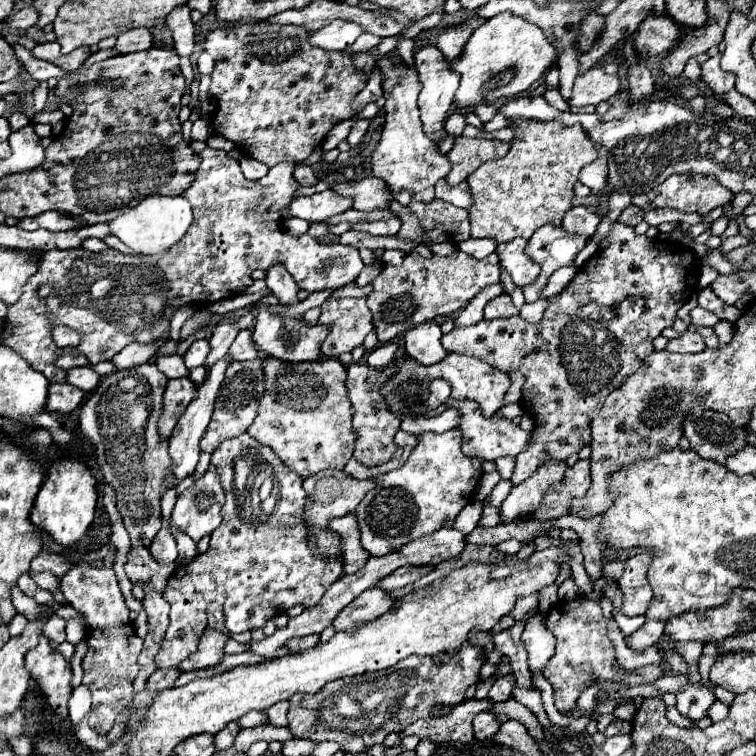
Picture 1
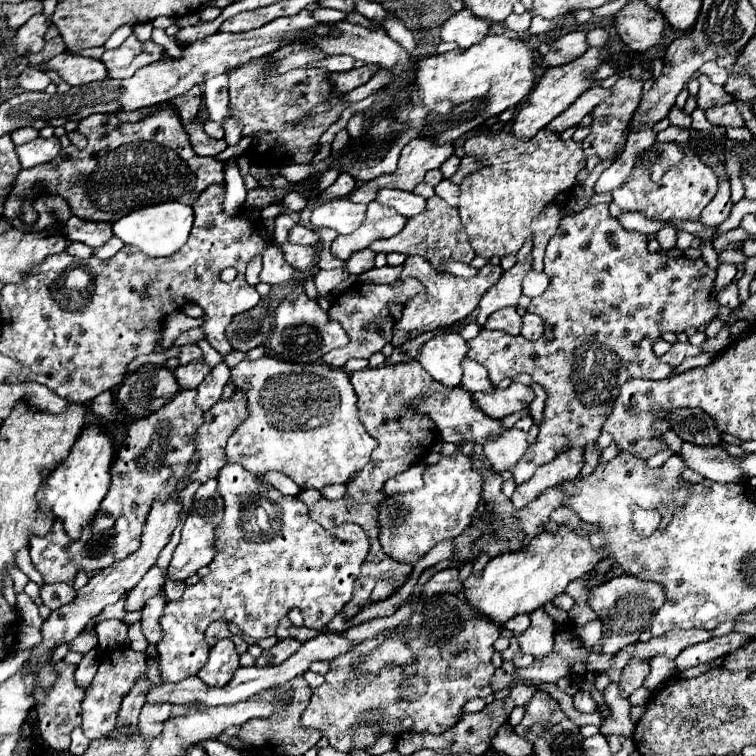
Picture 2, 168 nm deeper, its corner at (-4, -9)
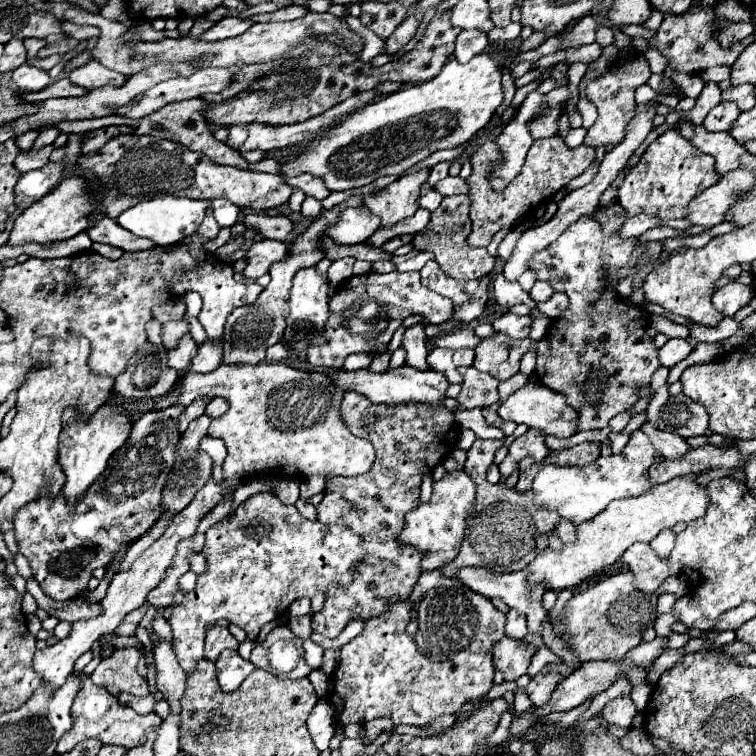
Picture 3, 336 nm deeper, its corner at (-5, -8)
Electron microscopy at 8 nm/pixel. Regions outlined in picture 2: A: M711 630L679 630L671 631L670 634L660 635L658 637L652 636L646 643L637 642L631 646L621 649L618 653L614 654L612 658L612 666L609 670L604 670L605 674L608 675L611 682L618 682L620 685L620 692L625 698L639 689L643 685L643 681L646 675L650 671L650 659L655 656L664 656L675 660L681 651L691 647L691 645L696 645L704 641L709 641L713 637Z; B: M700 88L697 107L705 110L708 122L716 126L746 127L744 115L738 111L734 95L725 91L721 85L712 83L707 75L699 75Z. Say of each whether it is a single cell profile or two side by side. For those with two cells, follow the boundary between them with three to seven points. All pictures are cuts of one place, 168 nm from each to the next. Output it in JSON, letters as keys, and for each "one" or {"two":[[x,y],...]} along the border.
{"A":{"two":[[649,661],[633,657],[622,669],[618,681]]},"B":{"two":[[733,102],[710,106],[705,110]]}}

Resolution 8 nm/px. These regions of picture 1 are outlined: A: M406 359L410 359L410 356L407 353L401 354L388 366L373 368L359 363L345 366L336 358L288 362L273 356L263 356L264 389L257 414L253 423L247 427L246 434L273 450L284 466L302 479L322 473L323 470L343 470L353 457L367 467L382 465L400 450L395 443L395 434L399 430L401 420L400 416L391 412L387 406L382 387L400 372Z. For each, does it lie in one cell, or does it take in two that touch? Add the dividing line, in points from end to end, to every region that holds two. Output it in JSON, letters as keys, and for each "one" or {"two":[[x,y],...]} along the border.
{"A":{"two":[[347,366],[345,390],[353,410],[352,425],[356,435],[352,453],[354,456]]}}

